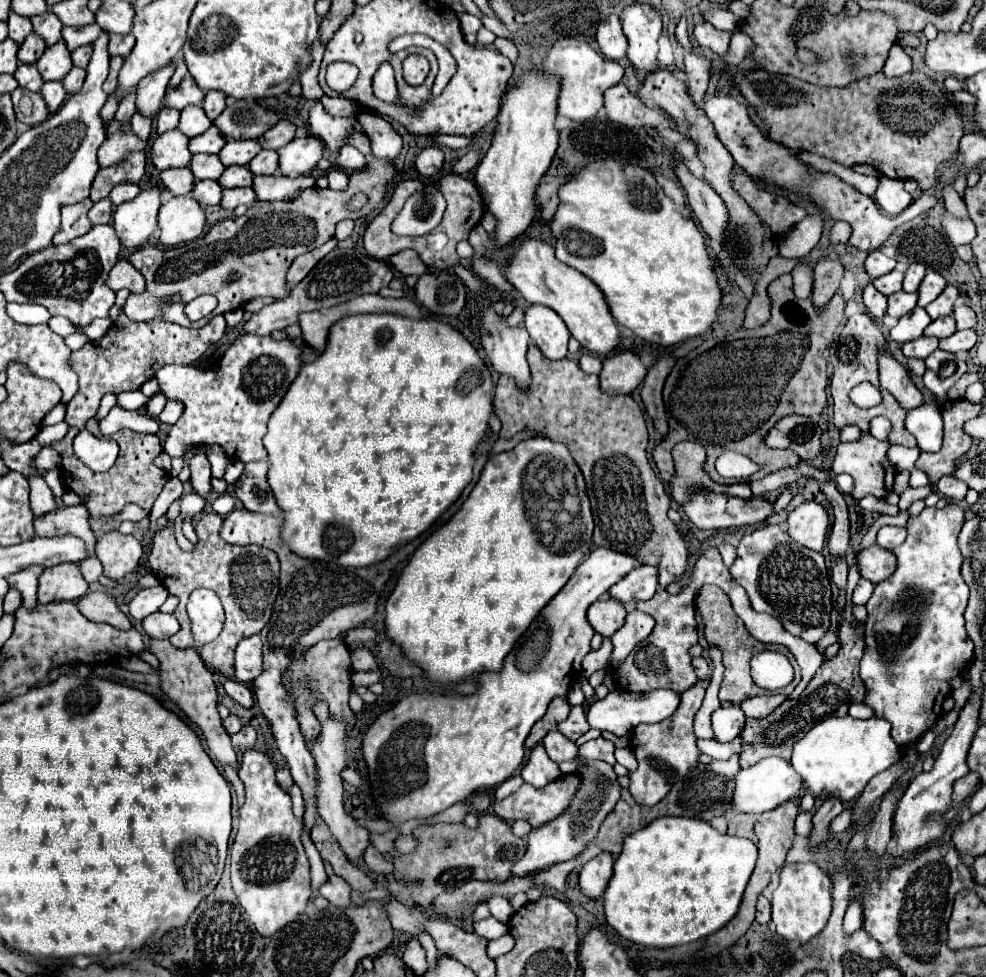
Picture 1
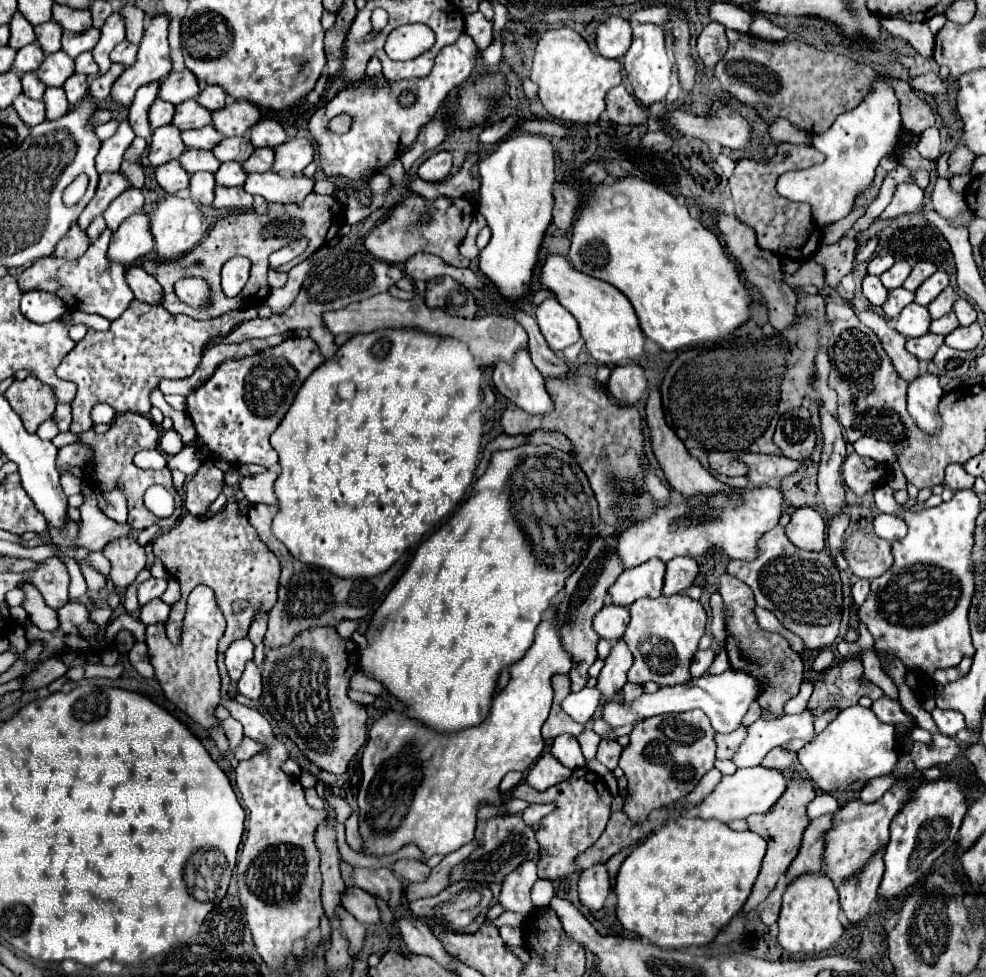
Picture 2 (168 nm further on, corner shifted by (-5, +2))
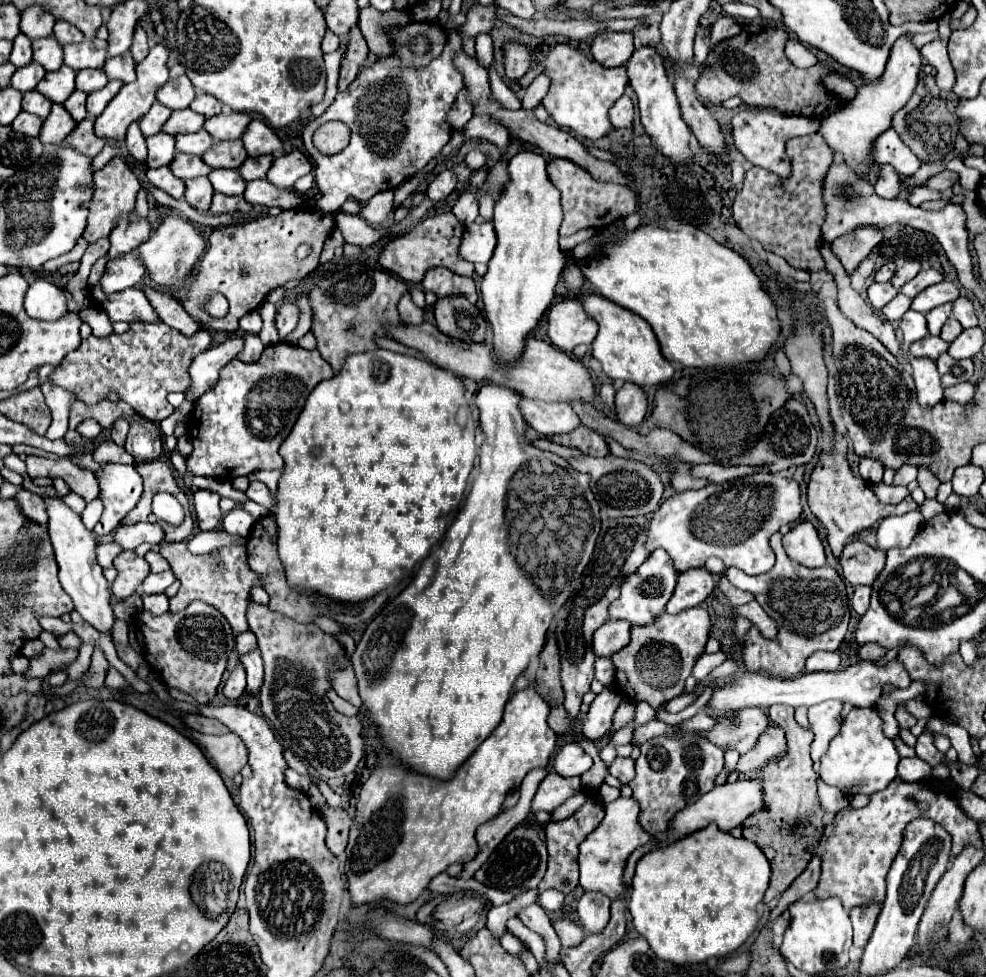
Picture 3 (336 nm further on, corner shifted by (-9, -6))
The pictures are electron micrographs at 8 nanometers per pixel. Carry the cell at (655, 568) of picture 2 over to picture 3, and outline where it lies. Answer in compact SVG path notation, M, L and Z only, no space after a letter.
M654 551L642 565L640 569L630 575L624 583L622 583L622 593L616 601L612 601L610 605L610 617L614 619L626 619L632 625L646 625L650 623L656 615L660 615L666 607L666 603L672 597L674 585L676 585L676 571L674 565L670 563L670 557L666 555L666 551Z

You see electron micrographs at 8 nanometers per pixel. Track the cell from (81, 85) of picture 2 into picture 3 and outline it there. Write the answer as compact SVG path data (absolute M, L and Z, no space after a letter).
M74 91L66 101L64 101L64 107L66 107L66 111L70 111L70 115L76 119L76 121L82 121L86 115L88 115L88 111L86 111L86 93L84 91Z

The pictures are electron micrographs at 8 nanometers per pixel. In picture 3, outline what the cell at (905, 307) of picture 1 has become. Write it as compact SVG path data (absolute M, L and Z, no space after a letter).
M898 293L886 307L882 307L882 313L884 313L884 317L886 317L890 323L896 323L896 321L900 321L902 315L910 309L910 305L912 305L912 299L906 297L906 295L902 295L902 293Z

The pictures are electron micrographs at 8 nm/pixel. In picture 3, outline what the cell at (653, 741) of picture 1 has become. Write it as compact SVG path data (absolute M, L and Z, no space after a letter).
M698 711L692 719L680 723L676 735L662 735L648 739L640 745L640 757L636 759L636 777L628 783L634 791L634 799L640 805L638 823L646 833L666 833L670 819L684 807L696 803L704 793L712 791L716 775L724 767L724 749L708 741L700 731L714 727L714 717L708 711Z

